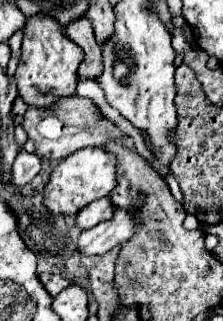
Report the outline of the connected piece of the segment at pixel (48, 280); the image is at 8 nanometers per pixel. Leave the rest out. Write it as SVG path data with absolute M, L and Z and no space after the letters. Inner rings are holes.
M41 273L41 275L39 275L39 279L41 279L43 287L49 291L49 295L51 295L51 297L59 295L65 287L69 287L69 285L71 285L71 281L69 281L69 279L65 279L65 277L63 277L63 275L59 275L59 273Z

